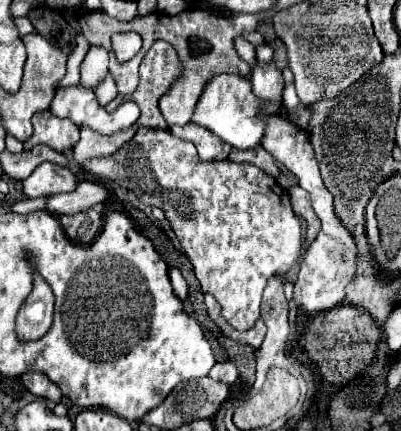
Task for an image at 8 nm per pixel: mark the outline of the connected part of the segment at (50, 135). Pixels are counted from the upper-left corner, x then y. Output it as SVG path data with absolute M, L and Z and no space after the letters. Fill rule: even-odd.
M49 110L37 112L33 116L35 134L25 140L25 150L31 150L37 144L49 144L57 152L71 150L79 140L79 126L71 120L61 120L53 116Z

